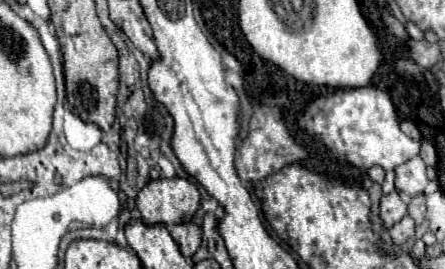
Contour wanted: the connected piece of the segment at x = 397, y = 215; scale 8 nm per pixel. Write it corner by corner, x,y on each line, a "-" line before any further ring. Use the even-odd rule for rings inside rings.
391,192
391,194
381,198
379,218
381,218
381,224
385,228
391,228
393,224
397,224
405,214
407,214
407,206
397,192

